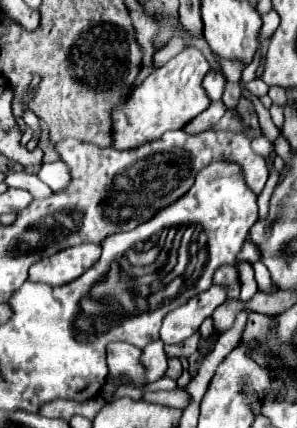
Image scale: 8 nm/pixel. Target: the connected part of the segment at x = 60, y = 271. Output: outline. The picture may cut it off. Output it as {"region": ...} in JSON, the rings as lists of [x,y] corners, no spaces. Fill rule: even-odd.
{"region":[[[78,245],[36,261],[28,269],[28,281],[66,285],[88,271],[100,257],[100,245]]]}

